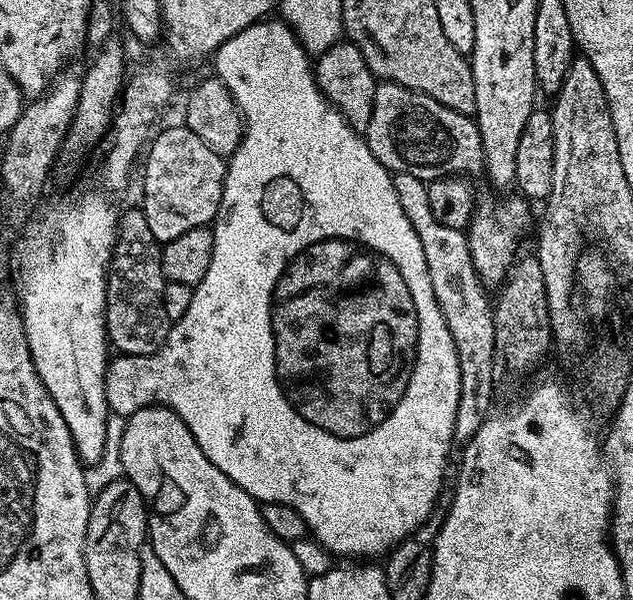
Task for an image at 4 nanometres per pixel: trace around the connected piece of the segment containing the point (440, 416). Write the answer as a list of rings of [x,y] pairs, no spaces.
[[[260,20],[253,23],[249,28],[237,32],[229,40],[225,40],[219,45],[218,50],[213,55],[215,61],[214,77],[223,82],[223,85],[231,94],[231,98],[236,109],[242,115],[243,138],[240,140],[238,148],[231,154],[227,162],[227,175],[225,184],[221,192],[221,204],[219,212],[215,216],[213,223],[213,260],[209,260],[209,268],[205,271],[205,276],[193,288],[193,300],[189,300],[189,309],[185,311],[185,316],[177,320],[168,329],[167,339],[161,344],[159,350],[152,354],[125,354],[115,356],[108,361],[107,375],[105,376],[105,396],[110,413],[129,416],[146,406],[160,405],[167,406],[193,432],[193,440],[209,456],[233,484],[237,484],[243,489],[250,498],[262,504],[265,502],[276,502],[277,504],[289,504],[305,520],[308,531],[313,535],[315,541],[320,542],[332,556],[339,554],[343,560],[375,560],[380,556],[386,555],[395,549],[400,542],[406,542],[416,533],[418,527],[426,522],[430,514],[436,513],[435,501],[439,498],[439,493],[443,490],[443,477],[447,474],[447,457],[451,454],[453,447],[453,420],[457,420],[457,396],[461,392],[461,372],[457,364],[457,348],[453,344],[453,336],[441,316],[441,308],[433,296],[433,284],[429,284],[429,268],[425,264],[425,252],[421,252],[421,240],[417,240],[417,232],[413,232],[413,224],[409,224],[409,219],[405,217],[405,212],[401,209],[401,203],[397,201],[397,192],[393,188],[392,171],[384,168],[373,156],[373,152],[367,146],[367,139],[360,131],[353,129],[347,121],[341,116],[341,112],[332,106],[331,101],[319,91],[319,85],[315,79],[312,59],[307,50],[299,42],[299,37],[292,32],[290,26],[282,20]]]

